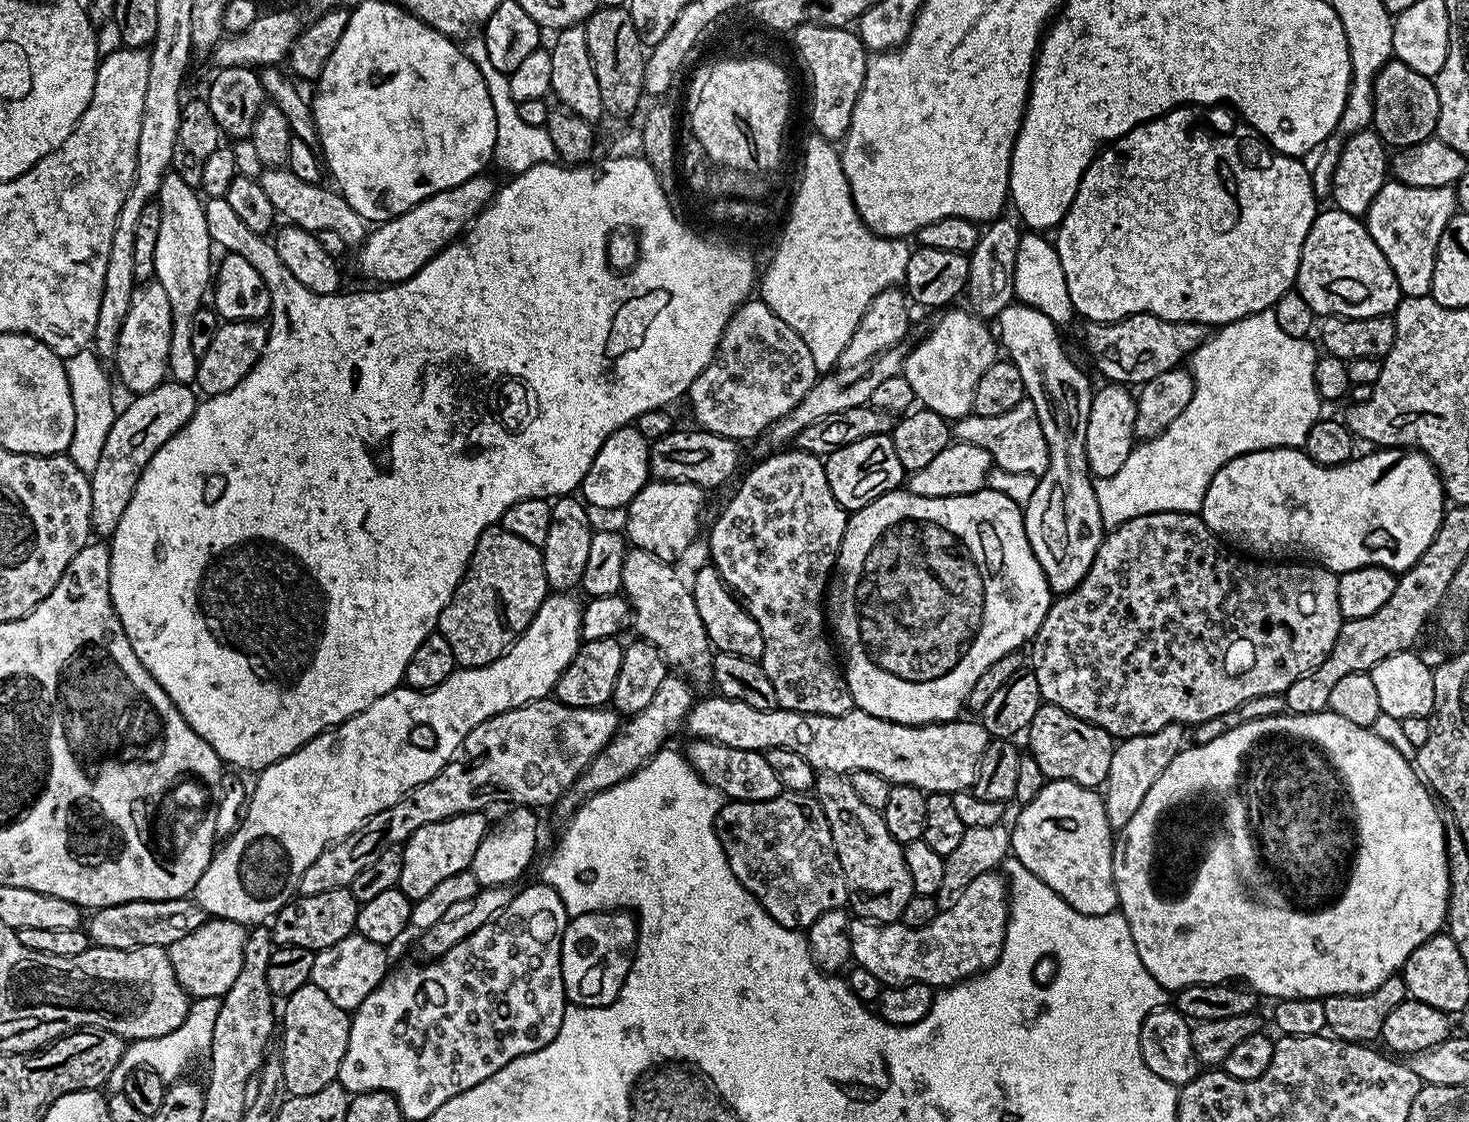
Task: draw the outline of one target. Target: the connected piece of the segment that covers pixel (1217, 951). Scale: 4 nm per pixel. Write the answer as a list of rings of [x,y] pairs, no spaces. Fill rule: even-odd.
[[[1327,710],[1311,712],[1310,714],[1288,712],[1283,716],[1258,718],[1254,722],[1246,722],[1242,726],[1234,726],[1234,730],[1226,730],[1226,734],[1214,738],[1214,742],[1206,742],[1205,744],[1193,743],[1191,746],[1185,746],[1174,758],[1174,762],[1170,762],[1170,766],[1166,766],[1166,770],[1162,770],[1162,774],[1158,774],[1158,782],[1154,782],[1154,786],[1150,786],[1146,798],[1142,798],[1142,806],[1138,806],[1138,810],[1134,810],[1134,818],[1130,818],[1130,822],[1126,822],[1126,826],[1115,833],[1112,846],[1112,877],[1116,883],[1118,911],[1120,915],[1126,918],[1126,922],[1130,926],[1130,934],[1134,938],[1134,946],[1138,946],[1138,958],[1142,958],[1142,966],[1146,966],[1146,970],[1150,970],[1152,977],[1165,990],[1189,988],[1195,984],[1243,982],[1261,997],[1272,996],[1271,998],[1276,1000],[1285,1000],[1286,998],[1314,998],[1319,1000],[1334,994],[1354,994],[1357,996],[1382,986],[1388,978],[1397,975],[1403,969],[1404,964],[1407,963],[1410,956],[1420,946],[1425,944],[1431,936],[1437,935],[1445,927],[1448,919],[1448,890],[1450,885],[1448,883],[1446,820],[1444,824],[1443,818],[1440,817],[1441,809],[1438,807],[1438,804],[1438,809],[1436,809],[1435,803],[1437,804],[1437,801],[1434,799],[1433,793],[1418,775],[1417,769],[1390,742],[1376,736],[1372,728],[1359,728],[1354,722],[1346,722],[1346,718],[1342,718],[1342,714],[1334,714]],[[1270,731],[1275,731],[1278,736],[1287,738],[1289,741],[1303,742],[1312,745],[1313,748],[1319,748],[1324,753],[1325,758],[1328,759],[1329,764],[1336,769],[1336,775],[1340,777],[1347,795],[1348,792],[1352,795],[1352,808],[1356,811],[1356,820],[1354,816],[1354,836],[1358,843],[1354,848],[1354,859],[1350,864],[1350,875],[1339,900],[1336,901],[1336,912],[1326,910],[1326,914],[1322,918],[1317,918],[1307,914],[1292,915],[1291,912],[1284,912],[1270,906],[1256,907],[1256,904],[1251,903],[1250,899],[1246,898],[1246,894],[1242,893],[1237,885],[1237,872],[1233,871],[1232,860],[1228,859],[1228,852],[1224,845],[1217,847],[1215,851],[1212,851],[1211,855],[1208,855],[1208,861],[1204,863],[1203,872],[1200,872],[1200,880],[1196,880],[1196,888],[1192,888],[1192,896],[1188,896],[1188,900],[1184,900],[1184,904],[1160,904],[1160,900],[1153,898],[1152,891],[1148,889],[1148,879],[1144,873],[1144,851],[1140,848],[1140,840],[1152,840],[1152,824],[1156,825],[1163,818],[1165,812],[1183,805],[1189,798],[1200,797],[1200,788],[1227,788],[1229,784],[1232,784],[1232,780],[1236,777],[1236,768],[1239,767],[1239,755],[1244,753],[1244,748],[1248,748],[1248,744],[1255,740],[1256,736],[1264,735],[1264,732]]]

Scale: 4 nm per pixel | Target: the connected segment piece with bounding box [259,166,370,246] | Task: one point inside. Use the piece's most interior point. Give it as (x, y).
(311, 206)

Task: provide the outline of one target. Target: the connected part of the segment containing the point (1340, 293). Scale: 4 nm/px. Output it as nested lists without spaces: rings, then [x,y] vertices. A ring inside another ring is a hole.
[[[1335,206],[1329,209],[1329,212],[1317,211],[1306,242],[1302,242],[1295,291],[1310,302],[1310,310],[1320,318],[1342,316],[1349,320],[1395,313],[1402,293],[1390,262],[1386,262],[1374,238],[1370,238],[1365,221]]]

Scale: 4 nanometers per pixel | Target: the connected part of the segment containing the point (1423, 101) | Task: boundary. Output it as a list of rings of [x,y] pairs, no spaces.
[[[1392,58],[1380,68],[1373,82],[1373,118],[1371,127],[1385,145],[1399,150],[1414,146],[1423,140],[1433,139],[1440,113],[1438,90],[1429,77],[1412,70],[1397,58]]]

